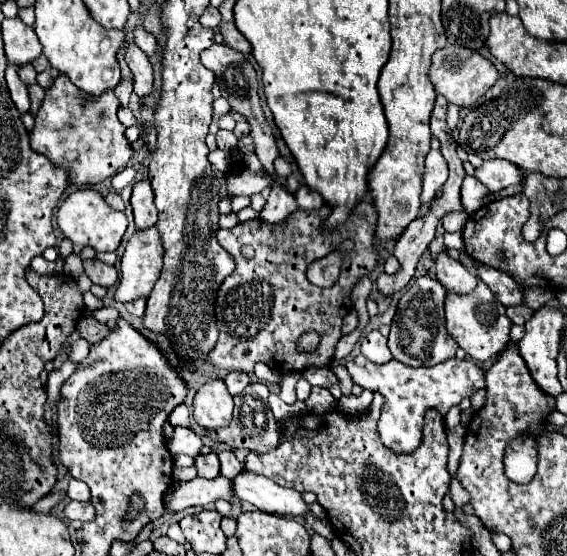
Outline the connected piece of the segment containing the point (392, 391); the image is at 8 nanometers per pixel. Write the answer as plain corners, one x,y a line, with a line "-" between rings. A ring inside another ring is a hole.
357,356
347,362
347,372
353,384
359,384
363,390
372,393
378,392
385,398
379,418
379,438
383,446
395,454
411,454
421,446
425,410
433,408
445,416
451,406
457,406
463,398
471,398
475,390
485,388
483,370
473,360
459,358
445,360
431,368
411,368
397,360
373,364
365,356

